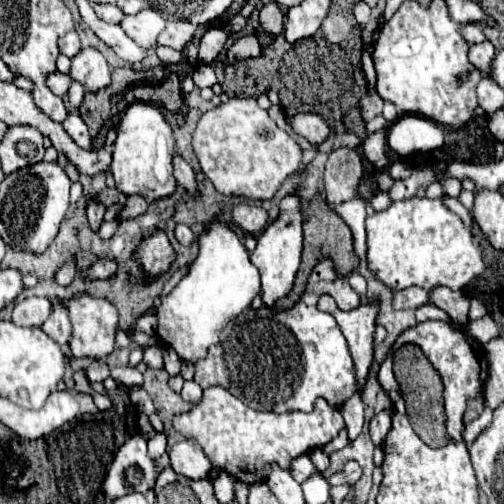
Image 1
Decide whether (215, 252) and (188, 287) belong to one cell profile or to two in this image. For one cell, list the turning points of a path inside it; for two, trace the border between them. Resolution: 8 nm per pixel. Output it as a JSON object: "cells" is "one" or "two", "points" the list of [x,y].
{"cells":"one","points":[[203,270]]}

